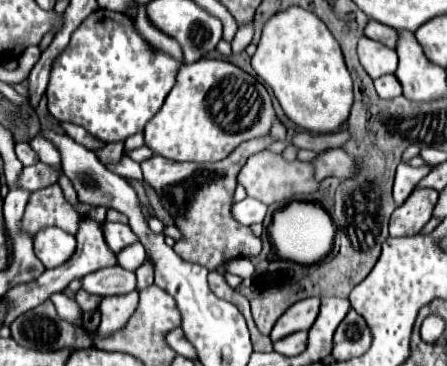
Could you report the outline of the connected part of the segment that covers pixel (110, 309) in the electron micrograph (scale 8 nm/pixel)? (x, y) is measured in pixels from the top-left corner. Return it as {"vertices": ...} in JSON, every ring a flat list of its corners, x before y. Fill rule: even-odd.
{"vertices":[[131,292,127,296,107,296,99,304,101,312,101,324,99,324,99,334,111,334,117,328,121,328,127,318,135,312,135,304,138,304,139,293]]}

